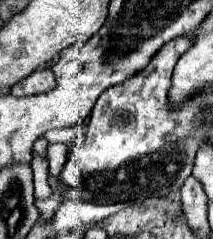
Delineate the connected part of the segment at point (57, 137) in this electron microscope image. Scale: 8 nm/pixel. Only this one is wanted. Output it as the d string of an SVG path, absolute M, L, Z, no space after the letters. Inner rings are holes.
M68 127L68 129L50 129L44 137L52 143L52 141L62 141L66 145L70 145L74 139L76 139L76 133L78 133L78 127Z

